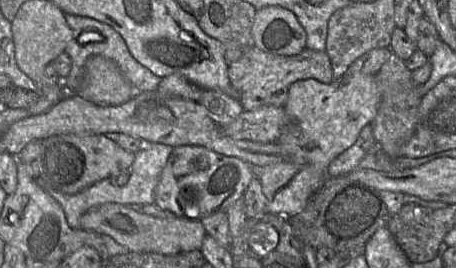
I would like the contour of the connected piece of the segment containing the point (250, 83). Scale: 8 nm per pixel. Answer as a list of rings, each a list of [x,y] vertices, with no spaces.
[[[255,46],[228,66],[228,77],[245,111],[254,111],[266,105],[284,107],[290,86],[298,80],[315,79],[325,84],[334,80],[331,61],[325,51],[305,48],[297,55],[282,56],[264,52]]]

